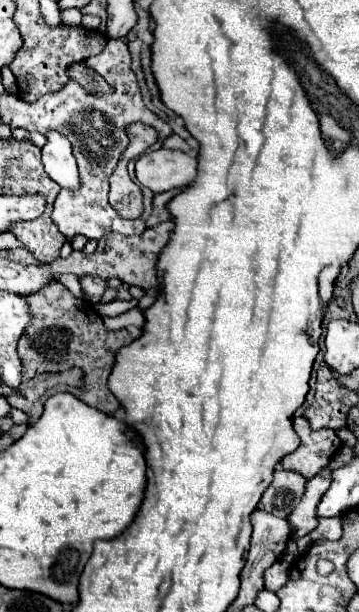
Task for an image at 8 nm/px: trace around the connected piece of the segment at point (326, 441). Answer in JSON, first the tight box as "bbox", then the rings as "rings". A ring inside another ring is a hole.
{"bbox":[281,417,339,479],"rings":[[[295,417],[293,427],[301,437],[301,445],[297,447],[295,453],[287,455],[281,461],[281,465],[283,469],[291,469],[305,475],[307,479],[313,479],[329,463],[333,453],[339,449],[339,441],[335,445],[335,439],[339,437],[335,435],[333,429],[313,431],[305,417]]]}

